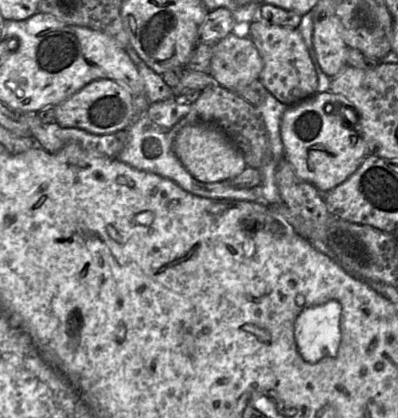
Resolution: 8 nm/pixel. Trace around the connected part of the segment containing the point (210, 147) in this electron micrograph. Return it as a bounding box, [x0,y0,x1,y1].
[173,122,248,183]

